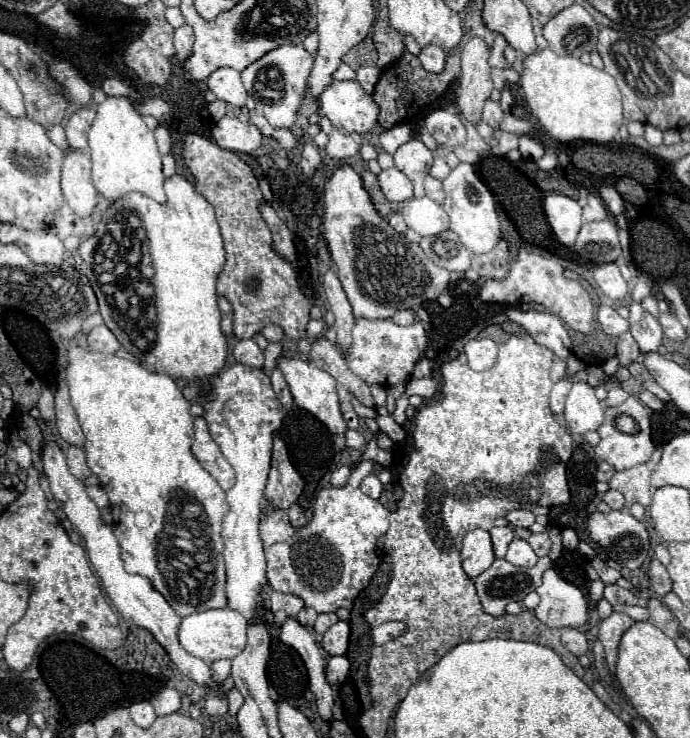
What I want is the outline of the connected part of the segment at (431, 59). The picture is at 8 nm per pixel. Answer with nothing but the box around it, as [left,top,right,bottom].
[419,45,445,73]

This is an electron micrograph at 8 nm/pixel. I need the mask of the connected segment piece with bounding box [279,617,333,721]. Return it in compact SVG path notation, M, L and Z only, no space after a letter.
M291 617L281 625L279 637L285 645L293 647L303 657L309 671L309 689L317 699L317 711L323 721L331 721L333 689L325 681L325 661L311 629L305 629L297 619Z

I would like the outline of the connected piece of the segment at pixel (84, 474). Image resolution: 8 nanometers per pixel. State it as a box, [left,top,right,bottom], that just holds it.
[67,445,91,481]

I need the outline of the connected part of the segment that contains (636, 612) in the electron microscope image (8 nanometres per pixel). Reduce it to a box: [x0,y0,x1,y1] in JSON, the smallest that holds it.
[615,604,649,621]

